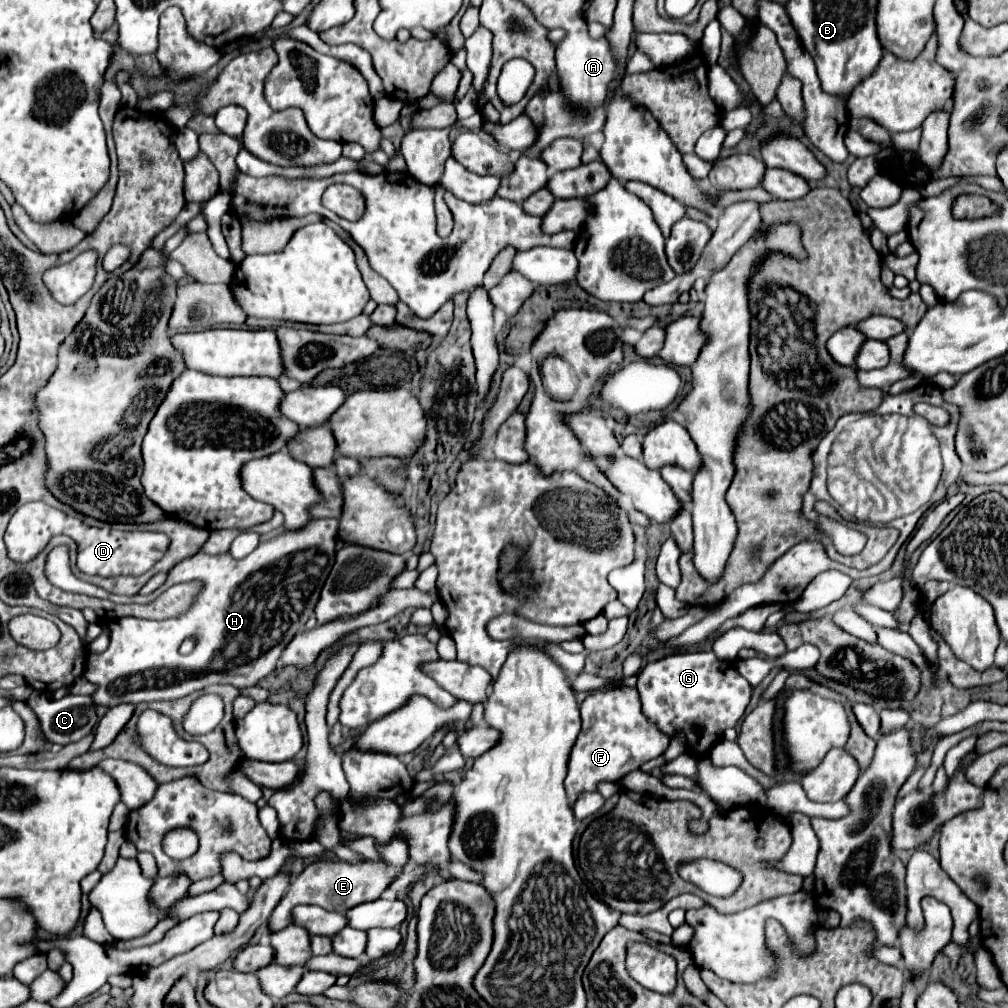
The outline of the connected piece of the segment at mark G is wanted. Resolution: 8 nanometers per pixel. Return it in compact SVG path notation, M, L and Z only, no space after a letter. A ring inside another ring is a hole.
M678 652L648 662L638 674L636 688L646 718L654 720L660 732L668 736L684 732L686 750L698 758L708 756L724 730L738 724L752 694L752 686L736 668L716 658L714 652Z

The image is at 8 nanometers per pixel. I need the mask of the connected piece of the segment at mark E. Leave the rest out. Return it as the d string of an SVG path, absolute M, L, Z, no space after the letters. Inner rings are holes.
M394 838L388 846L378 846L380 854L384 856L384 862L360 862L360 864L348 864L348 862L314 862L306 866L306 870L290 882L288 892L280 900L280 904L274 908L268 928L270 932L278 932L292 924L292 908L300 904L316 904L330 912L346 912L348 908L354 908L356 904L372 902L380 898L380 894L388 888L388 884L394 880L398 872L402 872L404 864L408 862L408 844L400 838Z

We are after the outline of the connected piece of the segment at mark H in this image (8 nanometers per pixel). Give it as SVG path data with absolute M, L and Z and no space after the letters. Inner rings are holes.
M320 518L312 520L302 530L284 532L274 540L260 542L258 548L242 560L234 560L228 552L216 556L200 552L176 564L176 568L168 572L168 580L162 588L148 596L138 594L132 598L78 580L70 570L68 550L64 546L54 548L48 554L46 576L54 586L66 592L106 598L120 604L148 604L174 584L190 580L204 582L192 608L178 618L156 622L130 616L109 623L108 650L102 654L90 654L86 660L84 678L96 684L96 692L90 696L92 702L96 706L112 708L122 702L138 704L178 700L210 684L232 684L236 688L256 686L276 668L284 648L314 614L322 584L334 564L336 532L336 518ZM256 572L262 572L262 594L260 590L244 590L244 582ZM236 594L240 594L240 598L236 598ZM188 636L196 636L196 648L190 654L180 654L180 644Z

